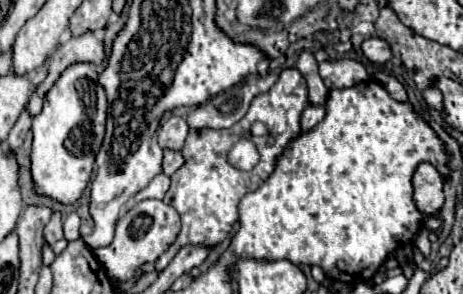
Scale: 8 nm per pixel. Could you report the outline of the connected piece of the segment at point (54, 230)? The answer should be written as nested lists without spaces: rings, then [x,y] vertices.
[[[53,213],[51,215],[51,221],[47,223],[43,237],[45,237],[45,243],[47,245],[53,245],[55,241],[63,239],[63,227],[61,227],[61,215],[59,213]]]

